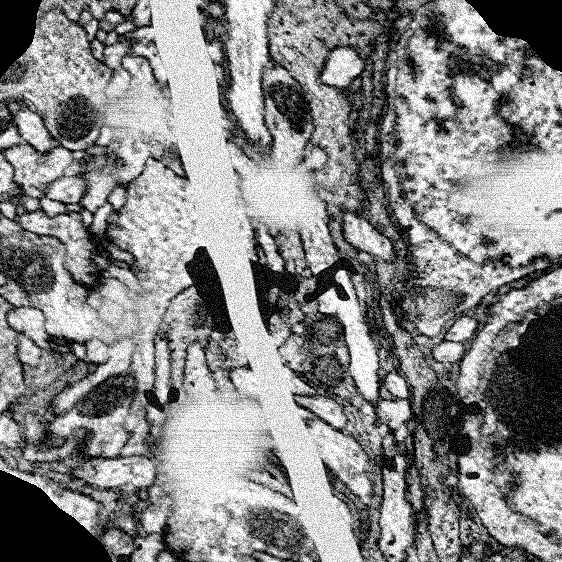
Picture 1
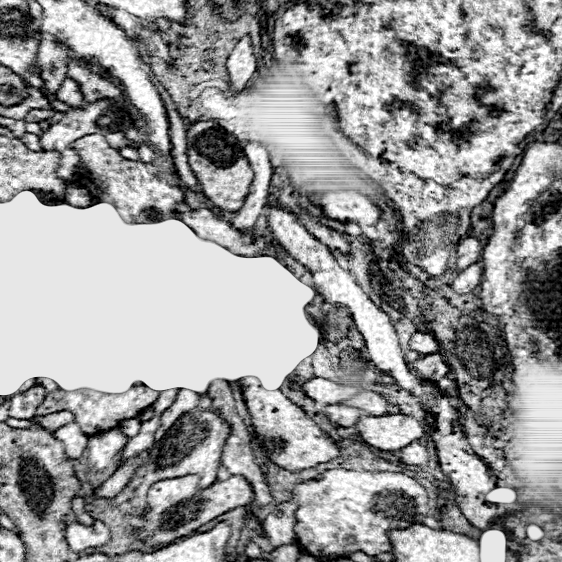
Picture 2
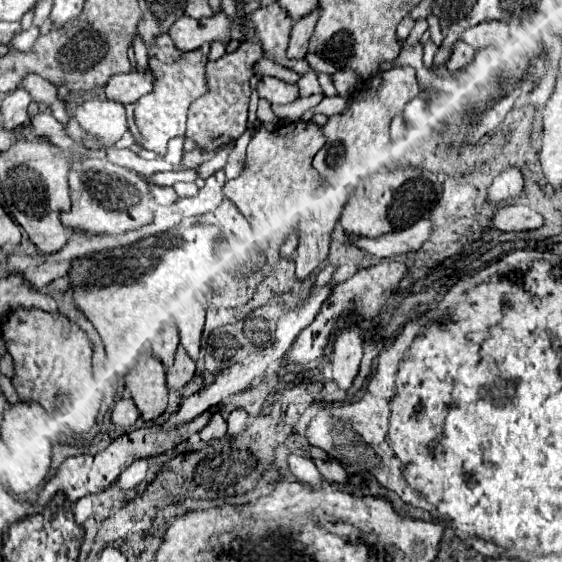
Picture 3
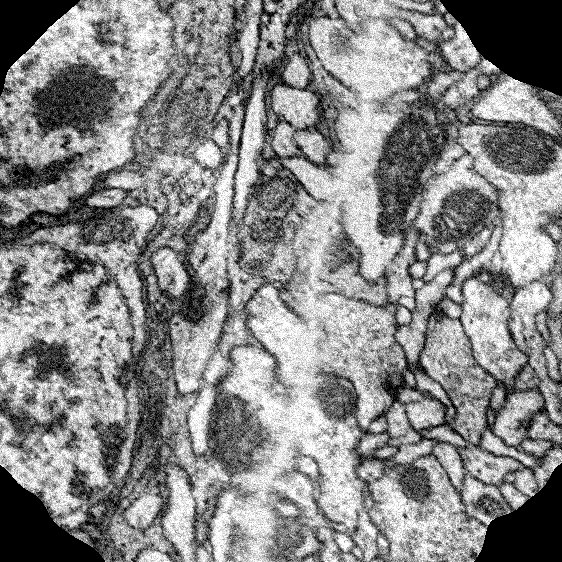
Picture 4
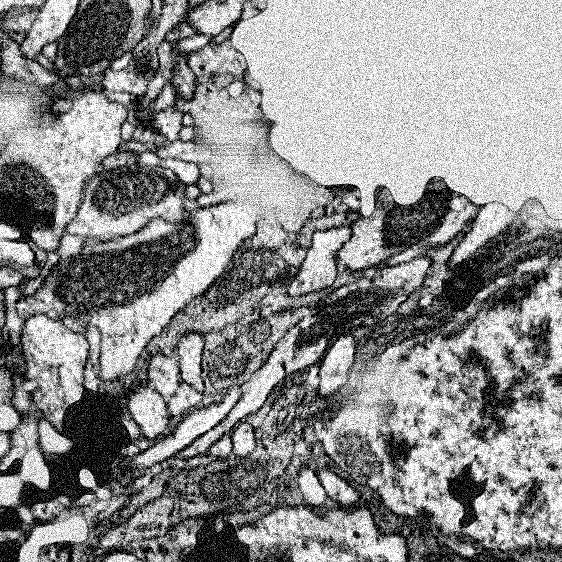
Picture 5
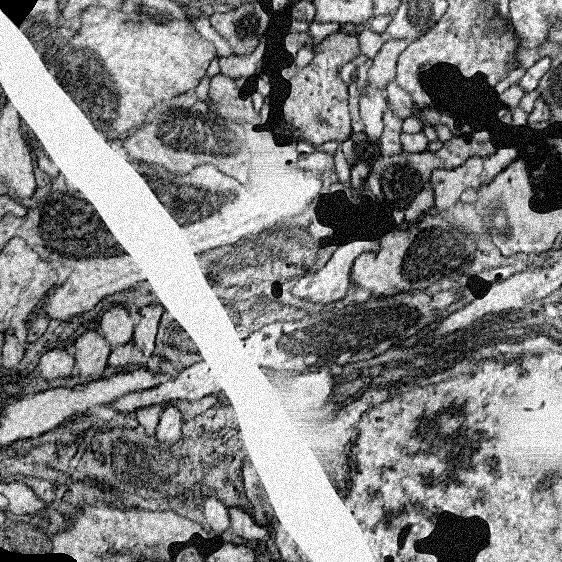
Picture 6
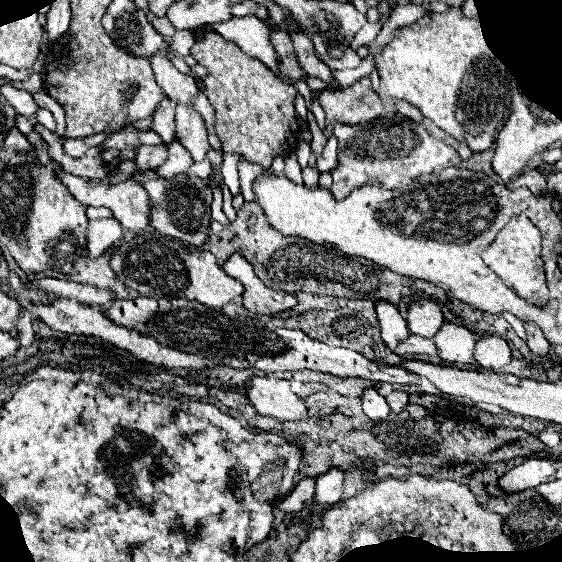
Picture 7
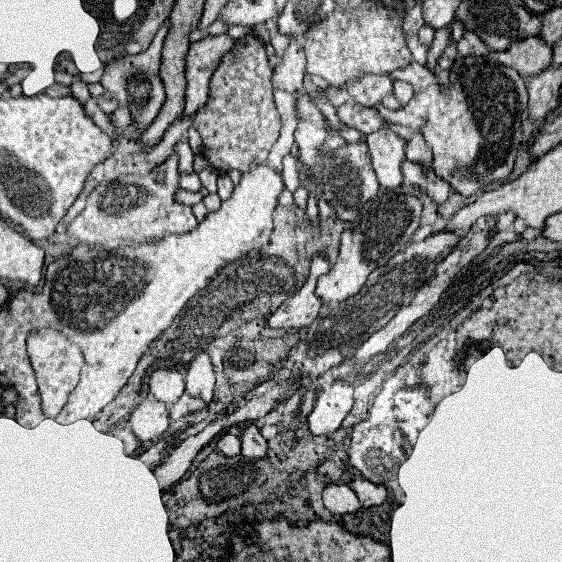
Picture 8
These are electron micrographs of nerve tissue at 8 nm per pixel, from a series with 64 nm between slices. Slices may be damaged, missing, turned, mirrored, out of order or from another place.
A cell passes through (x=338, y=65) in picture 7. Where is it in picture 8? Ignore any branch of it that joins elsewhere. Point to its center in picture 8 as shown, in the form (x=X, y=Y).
(x=121, y=119)

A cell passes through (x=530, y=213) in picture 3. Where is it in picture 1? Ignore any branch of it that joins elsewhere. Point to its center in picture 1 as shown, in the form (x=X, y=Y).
(x=345, y=65)

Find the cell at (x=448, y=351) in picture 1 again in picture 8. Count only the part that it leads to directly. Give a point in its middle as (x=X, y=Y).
(x=339, y=498)

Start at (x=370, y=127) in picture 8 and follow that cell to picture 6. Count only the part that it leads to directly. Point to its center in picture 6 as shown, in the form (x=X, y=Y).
(x=411, y=143)

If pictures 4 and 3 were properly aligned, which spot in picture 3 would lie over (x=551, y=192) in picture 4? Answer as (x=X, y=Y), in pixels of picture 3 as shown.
(x=38, y=141)

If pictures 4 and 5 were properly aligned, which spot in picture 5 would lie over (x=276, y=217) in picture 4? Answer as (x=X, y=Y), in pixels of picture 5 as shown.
(x=241, y=340)

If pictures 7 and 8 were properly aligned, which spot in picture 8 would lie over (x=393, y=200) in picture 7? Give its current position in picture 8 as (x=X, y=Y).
(x=140, y=255)

